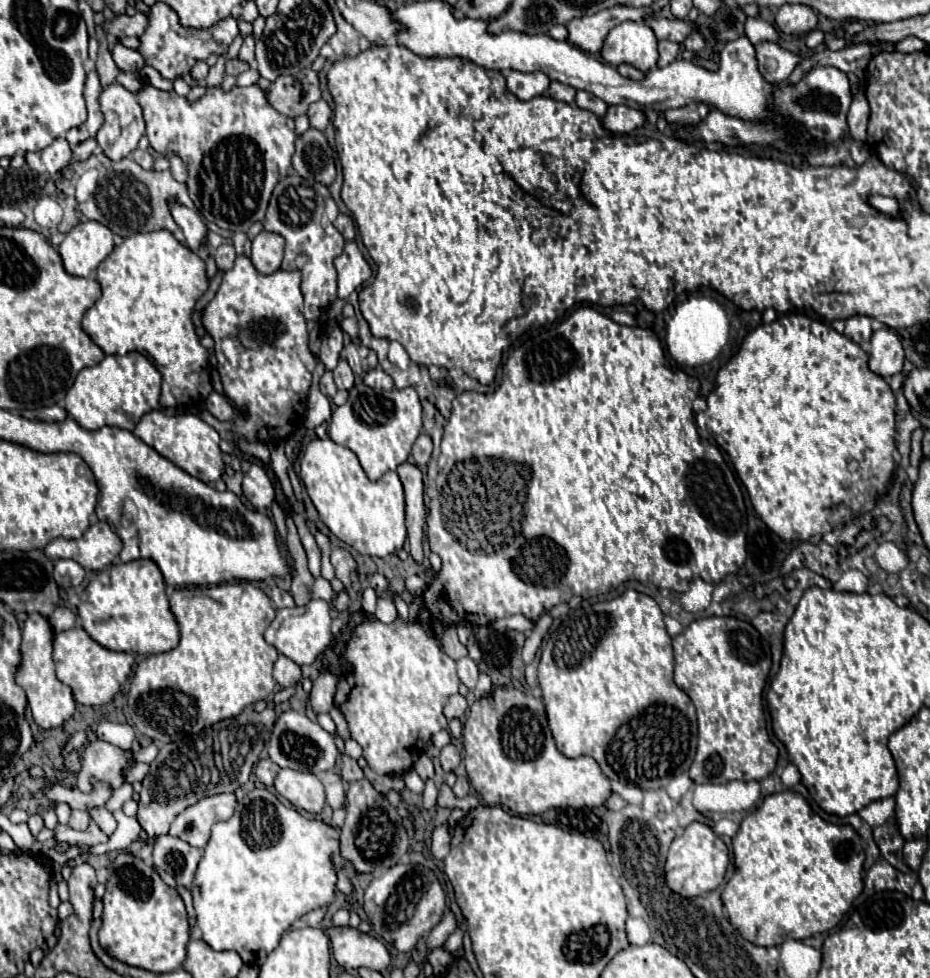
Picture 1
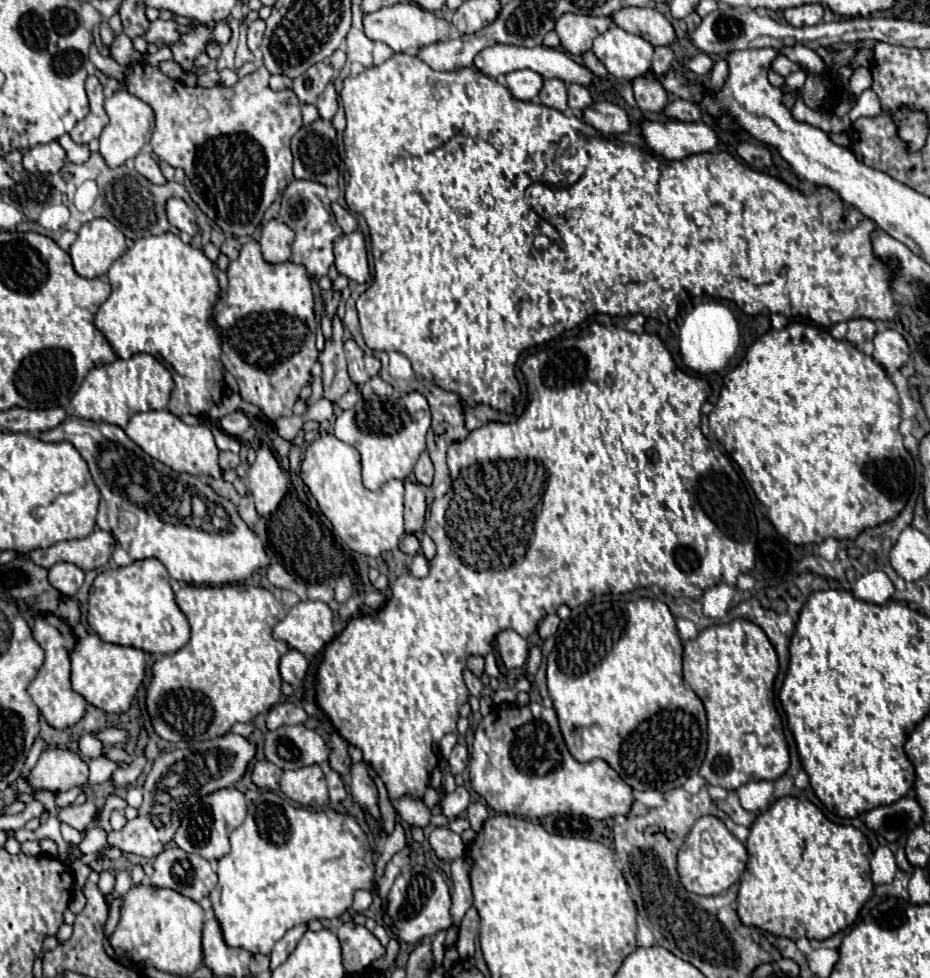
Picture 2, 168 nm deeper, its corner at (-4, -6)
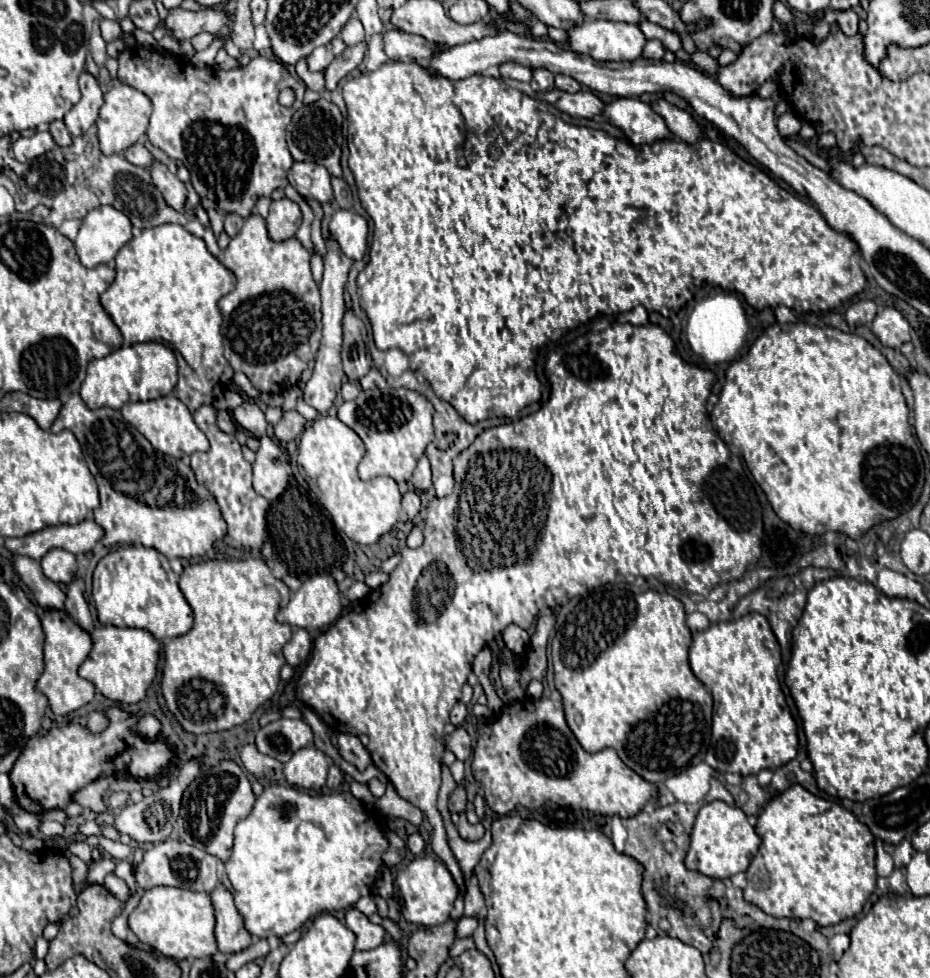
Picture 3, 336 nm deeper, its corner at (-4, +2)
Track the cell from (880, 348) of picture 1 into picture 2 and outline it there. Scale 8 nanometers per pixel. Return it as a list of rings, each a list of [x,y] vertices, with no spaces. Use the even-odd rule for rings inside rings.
[[[884,330],[874,336],[874,360],[884,366],[888,374],[898,372],[908,362],[908,344],[896,330]]]

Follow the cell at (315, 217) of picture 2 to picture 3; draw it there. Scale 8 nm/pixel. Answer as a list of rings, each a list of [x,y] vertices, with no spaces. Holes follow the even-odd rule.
[[[294,162],[288,172],[288,180],[304,198],[318,200],[320,204],[334,200],[332,186],[330,186],[330,174],[320,164]]]

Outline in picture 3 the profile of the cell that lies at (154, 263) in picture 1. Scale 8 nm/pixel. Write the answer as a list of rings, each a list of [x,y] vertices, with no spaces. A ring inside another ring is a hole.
[[[162,224],[156,228],[137,231],[130,242],[120,248],[120,252],[116,254],[116,280],[100,296],[100,302],[112,316],[114,324],[120,328],[126,346],[136,342],[166,342],[182,352],[184,360],[194,372],[200,372],[216,388],[224,390],[232,380],[232,368],[222,354],[222,314],[218,308],[218,300],[226,296],[234,288],[234,284],[234,272],[222,266],[208,252],[202,238],[192,236],[180,224]]]

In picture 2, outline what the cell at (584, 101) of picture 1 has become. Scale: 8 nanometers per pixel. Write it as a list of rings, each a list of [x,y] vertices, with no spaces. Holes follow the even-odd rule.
[[[570,84],[568,86],[568,106],[576,112],[576,114],[582,114],[588,106],[592,106],[594,100],[588,92],[588,88],[580,86],[580,84]]]

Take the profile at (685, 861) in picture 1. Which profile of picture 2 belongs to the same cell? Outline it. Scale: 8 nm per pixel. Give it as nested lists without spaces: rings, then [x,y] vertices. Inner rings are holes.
[[[704,816],[692,826],[682,848],[678,850],[678,876],[688,892],[714,896],[726,892],[734,882],[738,882],[742,870],[746,868],[746,862],[748,854],[744,844],[734,838],[724,822],[714,816]]]

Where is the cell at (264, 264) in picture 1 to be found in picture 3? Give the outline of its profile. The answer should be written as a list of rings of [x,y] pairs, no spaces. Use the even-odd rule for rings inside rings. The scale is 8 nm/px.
[[[280,198],[280,200],[272,200],[270,204],[270,214],[266,218],[266,226],[268,226],[268,234],[272,240],[280,242],[286,238],[292,238],[296,234],[296,230],[302,224],[302,212],[300,206],[288,198]]]

